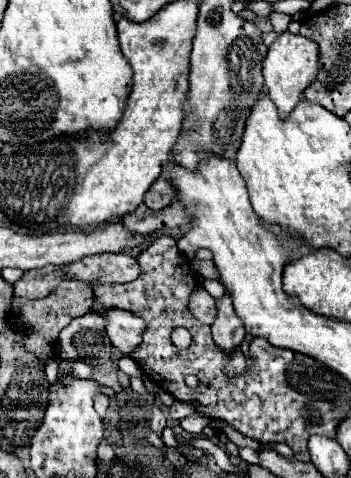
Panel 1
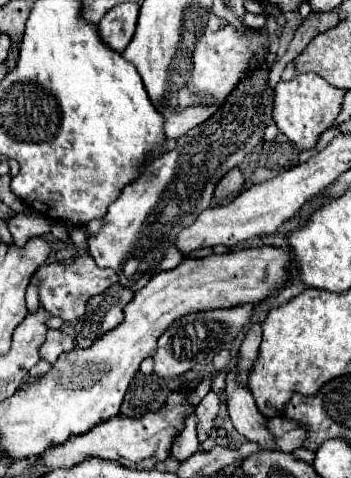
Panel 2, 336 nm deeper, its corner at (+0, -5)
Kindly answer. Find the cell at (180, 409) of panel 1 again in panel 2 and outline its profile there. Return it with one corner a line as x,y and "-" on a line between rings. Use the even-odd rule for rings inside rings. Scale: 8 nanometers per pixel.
190,415
190,421
186,421
184,433
180,433
172,443
172,457
176,461
184,461
190,455
194,455
198,449
200,449
200,441
196,439
196,415

